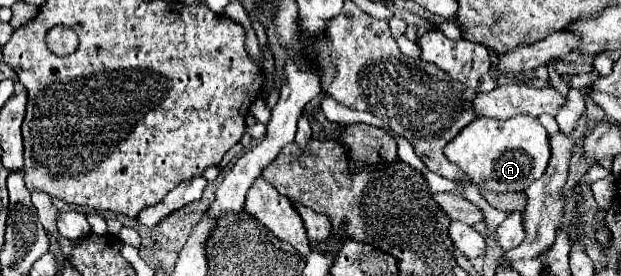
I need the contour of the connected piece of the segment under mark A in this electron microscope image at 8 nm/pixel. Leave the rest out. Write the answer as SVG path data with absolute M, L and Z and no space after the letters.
M516 116L508 120L476 118L462 132L458 132L458 136L446 146L444 154L482 190L524 192L544 174L550 160L550 146L548 132L532 116Z

